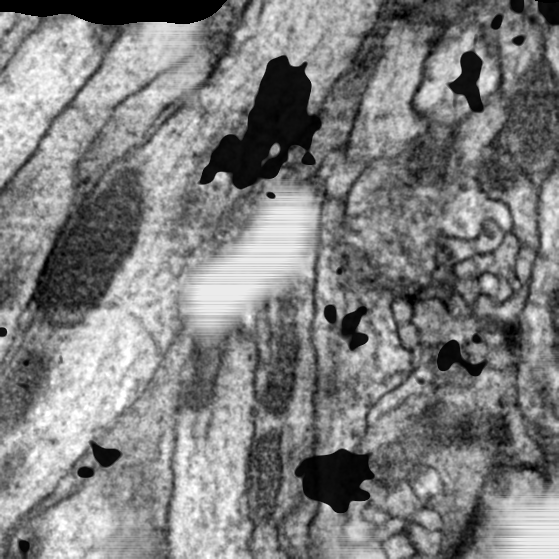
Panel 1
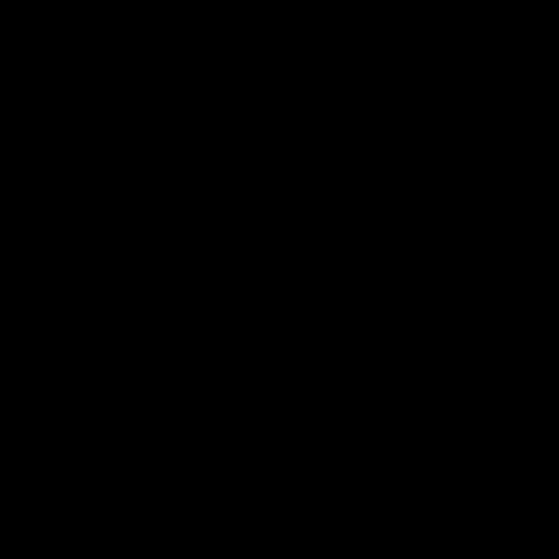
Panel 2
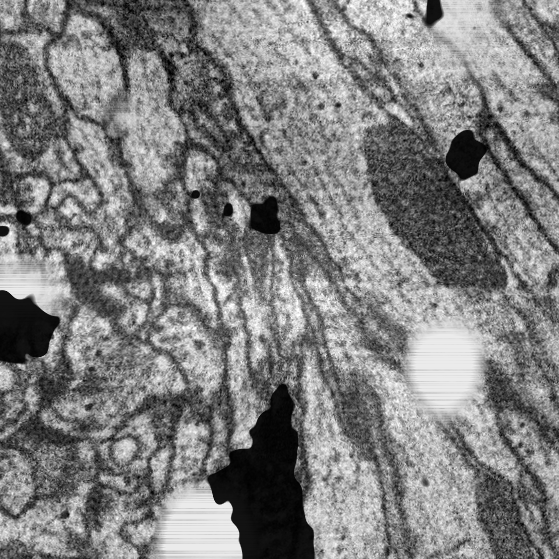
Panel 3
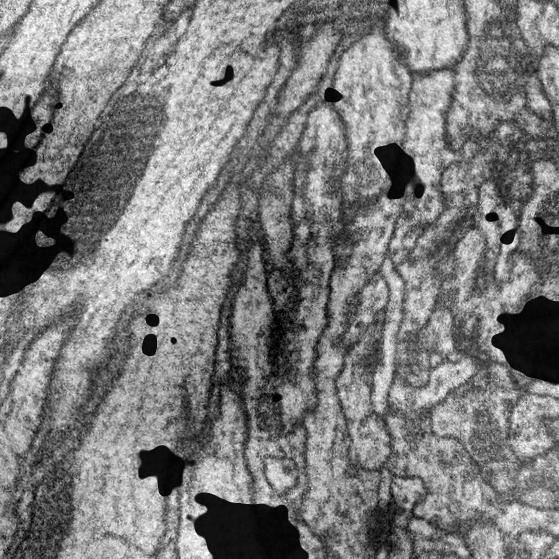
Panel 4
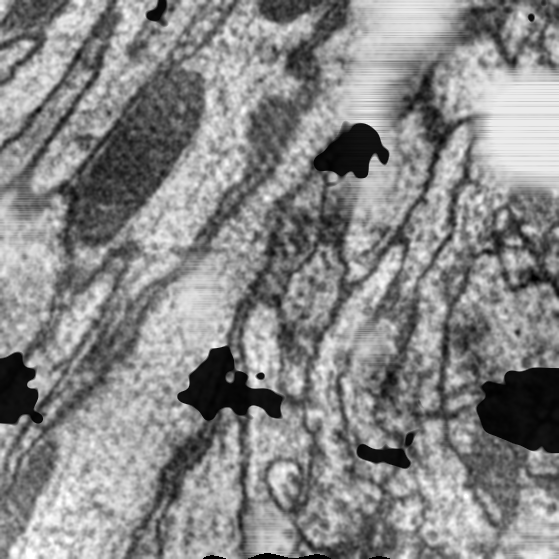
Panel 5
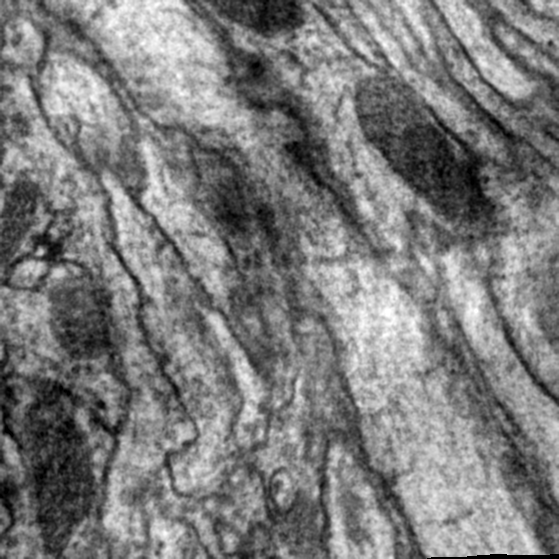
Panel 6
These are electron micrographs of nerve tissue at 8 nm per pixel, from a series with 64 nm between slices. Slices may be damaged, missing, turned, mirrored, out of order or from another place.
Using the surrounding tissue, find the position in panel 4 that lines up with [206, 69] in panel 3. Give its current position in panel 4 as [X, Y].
[307, 11]

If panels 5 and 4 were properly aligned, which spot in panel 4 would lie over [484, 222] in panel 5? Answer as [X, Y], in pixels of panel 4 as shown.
[468, 198]

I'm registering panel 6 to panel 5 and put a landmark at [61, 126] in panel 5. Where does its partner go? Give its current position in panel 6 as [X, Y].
[490, 120]

